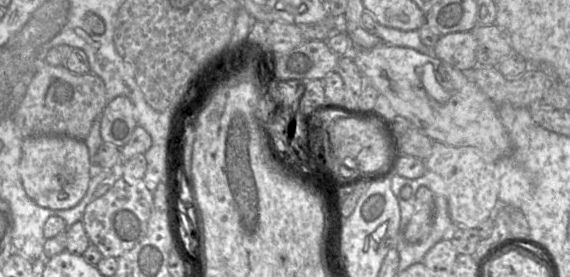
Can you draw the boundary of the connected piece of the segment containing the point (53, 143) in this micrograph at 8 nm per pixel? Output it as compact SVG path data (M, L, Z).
M66 135L26 137L22 143L19 173L27 195L39 206L70 209L85 196L91 180L92 157L84 140Z

